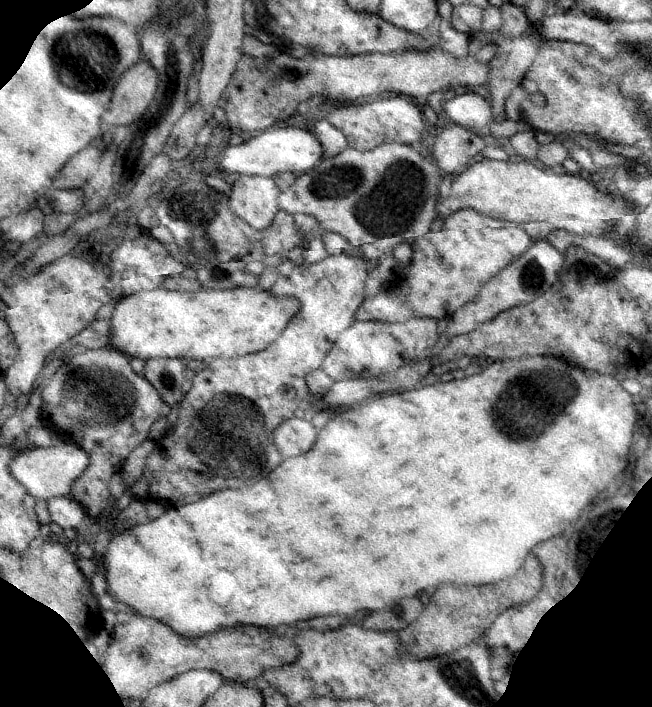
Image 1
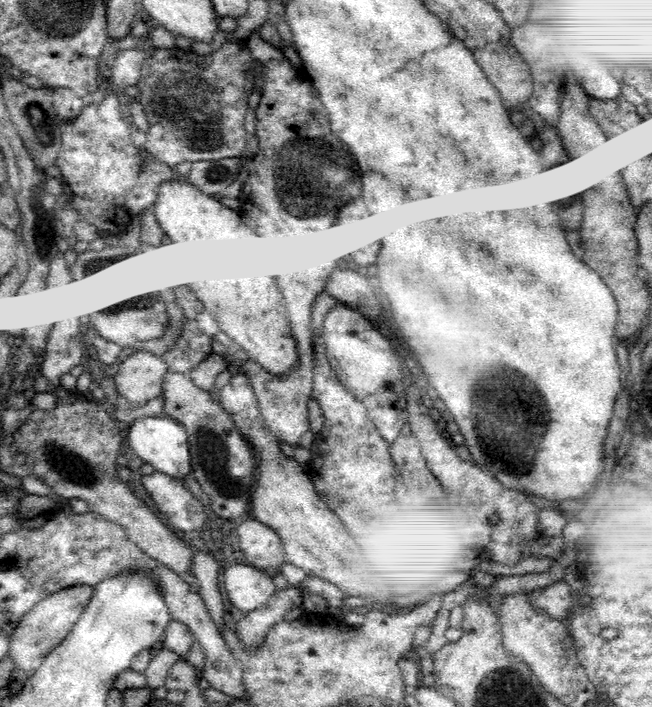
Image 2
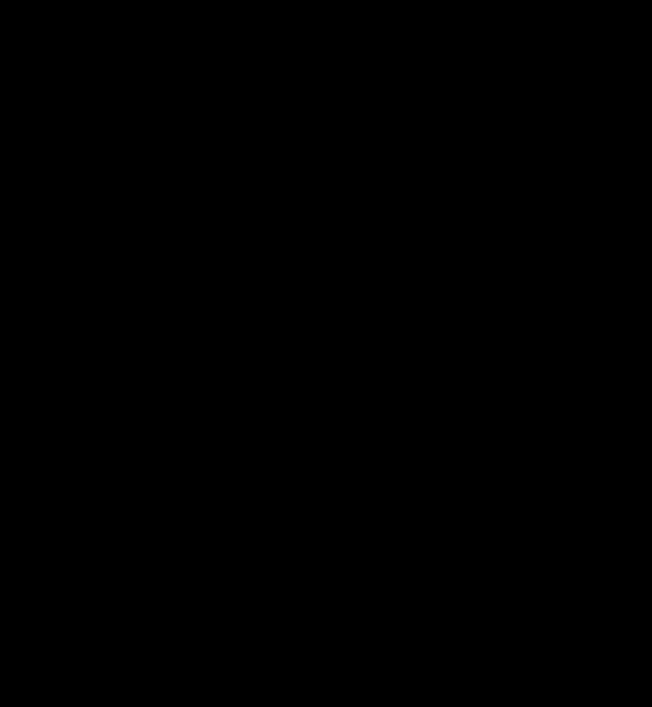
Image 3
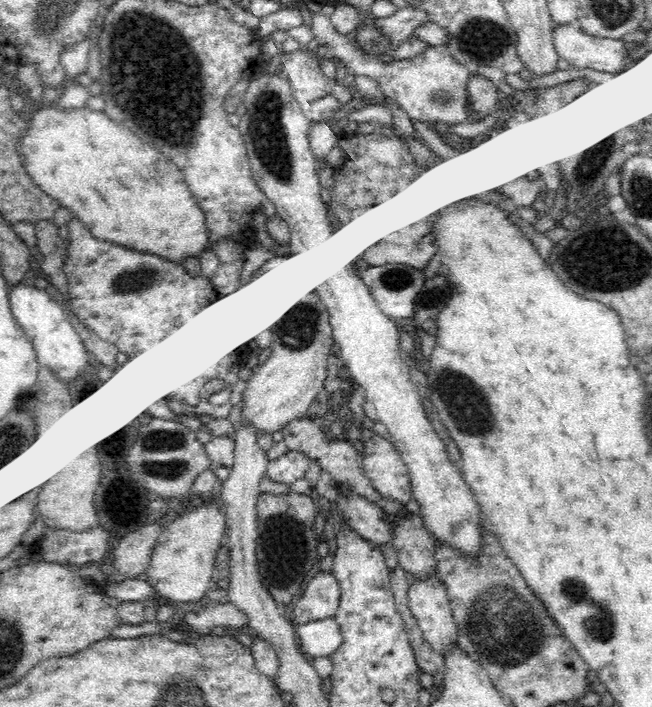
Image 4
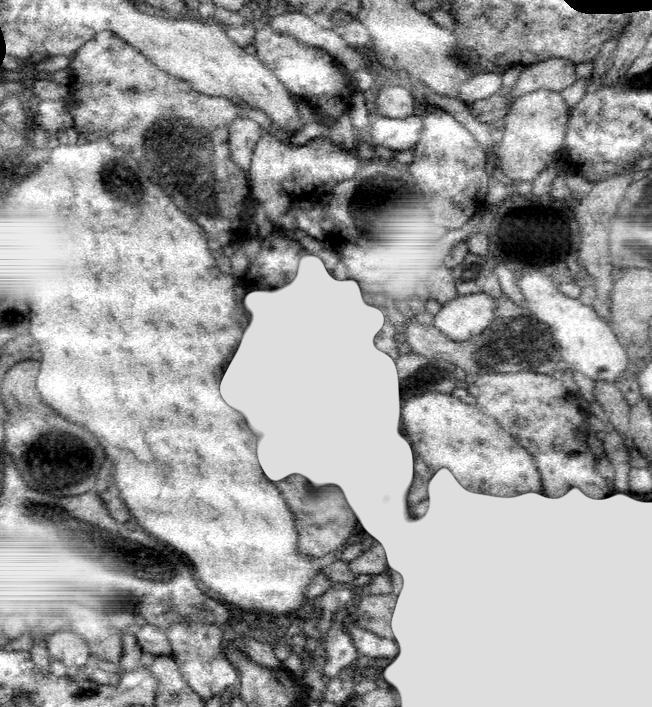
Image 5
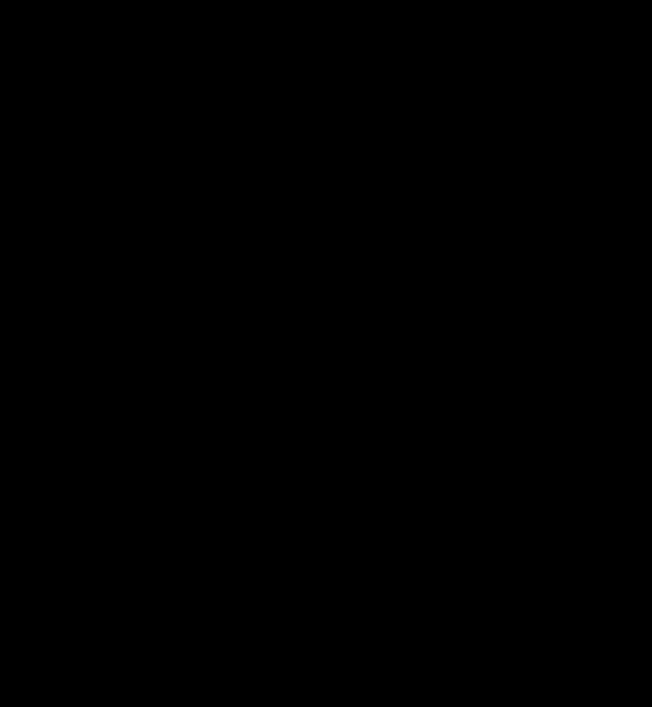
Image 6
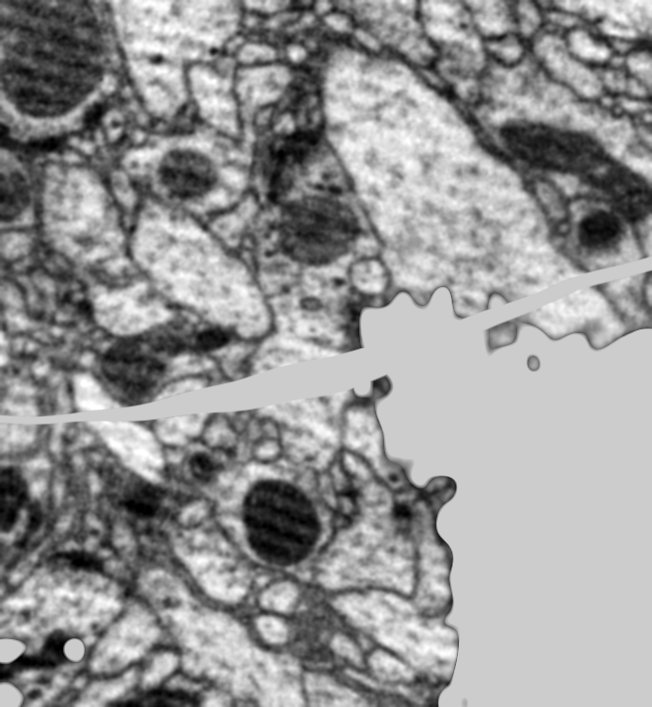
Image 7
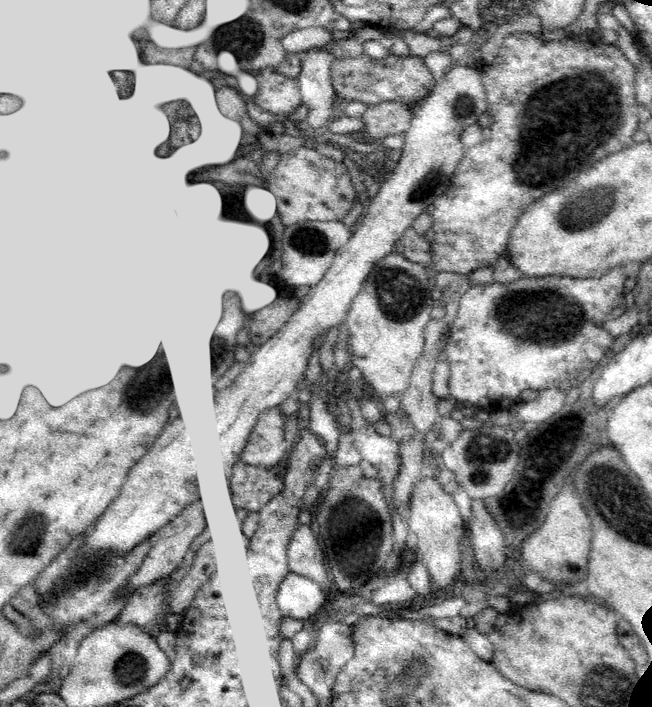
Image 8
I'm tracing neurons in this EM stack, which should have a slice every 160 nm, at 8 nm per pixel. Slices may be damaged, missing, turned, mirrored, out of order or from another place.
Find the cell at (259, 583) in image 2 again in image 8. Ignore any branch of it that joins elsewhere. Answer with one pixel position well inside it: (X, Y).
(295, 597)

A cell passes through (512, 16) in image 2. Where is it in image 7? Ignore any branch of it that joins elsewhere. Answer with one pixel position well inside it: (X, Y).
(493, 17)

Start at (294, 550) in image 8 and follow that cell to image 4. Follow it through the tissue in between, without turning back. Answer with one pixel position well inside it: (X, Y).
(323, 596)

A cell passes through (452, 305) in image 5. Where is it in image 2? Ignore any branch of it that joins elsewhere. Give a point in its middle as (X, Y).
(139, 378)

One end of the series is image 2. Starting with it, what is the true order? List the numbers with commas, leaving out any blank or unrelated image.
2, 1, 7, 5, 4, 8

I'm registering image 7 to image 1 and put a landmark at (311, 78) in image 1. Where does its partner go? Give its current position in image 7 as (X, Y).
(129, 554)

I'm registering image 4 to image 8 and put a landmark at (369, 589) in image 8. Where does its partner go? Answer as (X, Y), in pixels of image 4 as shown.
(258, 609)

